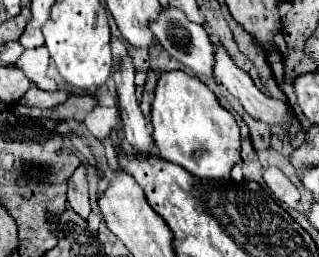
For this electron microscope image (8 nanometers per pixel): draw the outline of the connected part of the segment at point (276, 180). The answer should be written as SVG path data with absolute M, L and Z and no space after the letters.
M270 166L270 168L264 170L262 176L264 176L264 182L268 184L270 192L272 192L280 202L288 204L290 208L296 208L296 204L298 204L298 200L300 200L300 192L298 192L298 188L296 188L278 168Z

